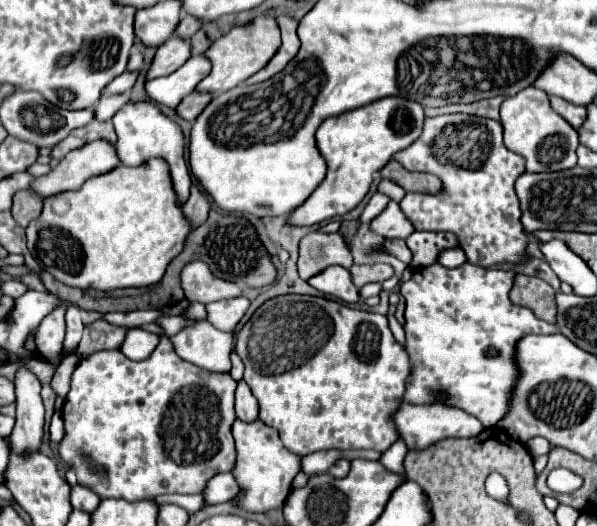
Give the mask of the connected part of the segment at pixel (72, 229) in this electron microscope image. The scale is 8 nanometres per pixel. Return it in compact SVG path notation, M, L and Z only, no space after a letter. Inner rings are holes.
M154 157L138 167L118 165L104 175L90 177L78 191L66 191L44 199L40 217L26 227L26 239L28 249L40 267L52 273L58 281L78 289L94 287L108 291L128 287L124 283L136 283L136 287L158 283L168 263L184 249L190 229L192 227L184 217L182 203L178 203L168 163L164 163L160 157Z

